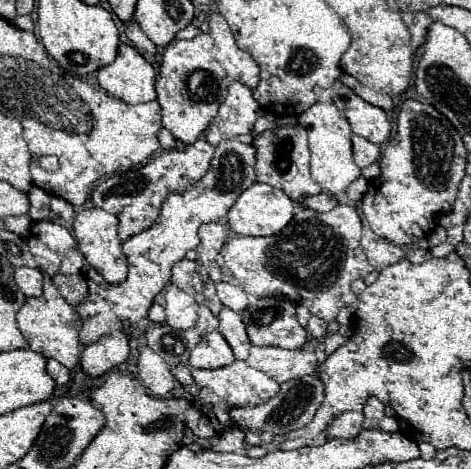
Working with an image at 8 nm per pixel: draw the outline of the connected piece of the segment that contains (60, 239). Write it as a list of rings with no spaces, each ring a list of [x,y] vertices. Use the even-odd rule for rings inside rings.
[[[53,220],[33,222],[31,224],[31,234],[41,238],[49,248],[59,252],[61,256],[65,256],[75,246],[75,238],[71,236],[71,232],[65,226],[53,222]]]

